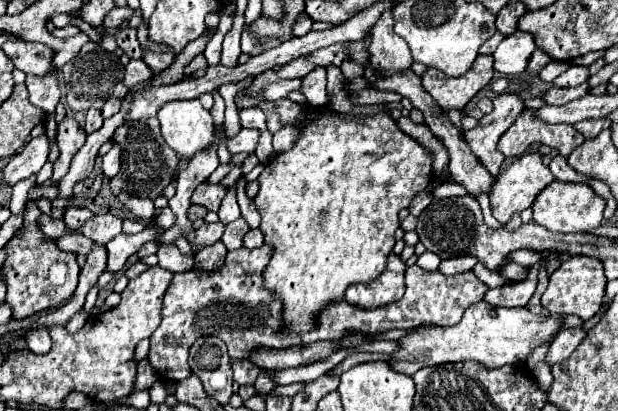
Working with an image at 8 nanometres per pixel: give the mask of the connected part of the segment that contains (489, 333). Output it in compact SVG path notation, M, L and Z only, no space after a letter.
M486 301L474 303L466 309L462 321L454 327L418 329L400 339L400 351L392 355L390 365L404 375L412 375L422 367L434 367L456 361L478 361L488 369L502 365L524 363L526 357L540 345L550 343L564 327L562 315L536 315L528 307L492 307Z

